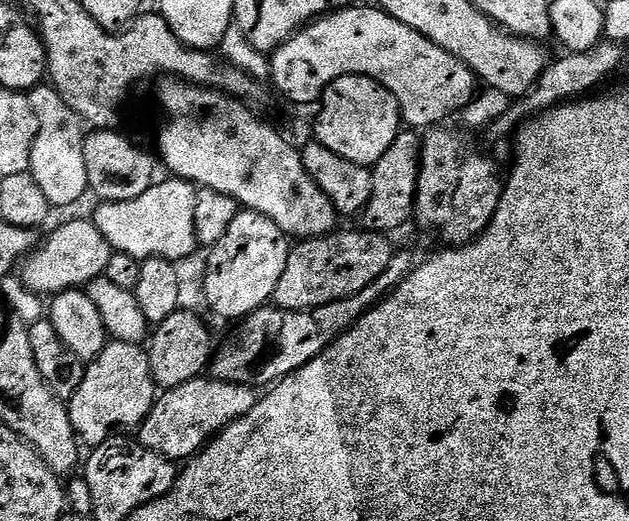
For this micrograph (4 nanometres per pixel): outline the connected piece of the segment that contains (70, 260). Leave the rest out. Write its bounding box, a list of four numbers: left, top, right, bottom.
[21,218,112,297]

